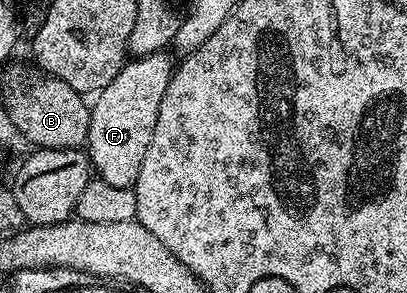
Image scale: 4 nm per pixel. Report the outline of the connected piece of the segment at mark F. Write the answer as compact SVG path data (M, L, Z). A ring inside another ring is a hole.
M166 54L141 55L124 62L123 68L105 85L103 90L94 96L91 107L91 120L85 150L94 174L114 187L134 188L137 173L141 173L141 161L145 161L145 149L149 149L149 141L153 141L153 129L157 125L157 113L161 109L161 97L165 97L165 89L171 80L173 63L166 59Z

